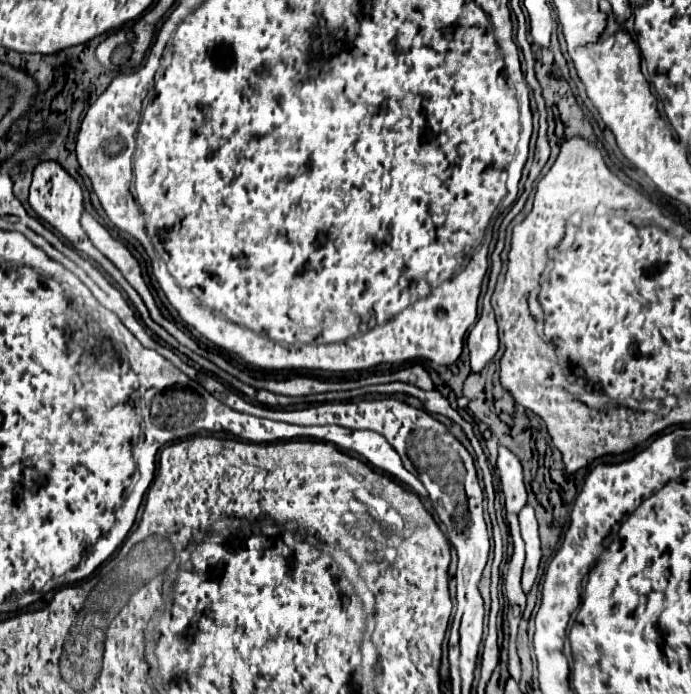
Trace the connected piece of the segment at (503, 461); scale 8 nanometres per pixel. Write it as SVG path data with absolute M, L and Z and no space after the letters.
M499 446L497 470L507 512L519 512L527 504L527 488L523 484L523 466L519 458L505 446Z

